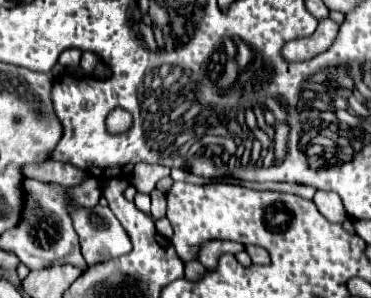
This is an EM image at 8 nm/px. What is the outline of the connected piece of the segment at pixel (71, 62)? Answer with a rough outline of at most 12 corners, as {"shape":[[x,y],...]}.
{"shape":[[69,48],[59,56],[61,66],[79,66],[81,50]]}

